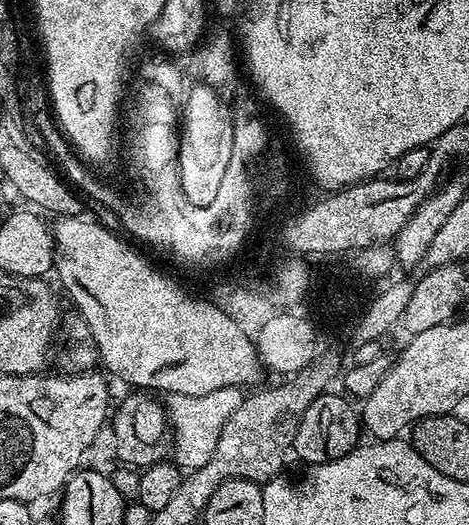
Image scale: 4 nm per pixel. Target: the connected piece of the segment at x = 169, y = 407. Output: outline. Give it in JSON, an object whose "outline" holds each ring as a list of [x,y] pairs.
{"outline":[[[223,387],[204,395],[169,393],[165,399],[165,415],[171,432],[170,452],[173,463],[182,470],[193,472],[200,469],[213,457],[218,444],[218,435],[234,410],[241,405],[244,394],[239,387]]]}

